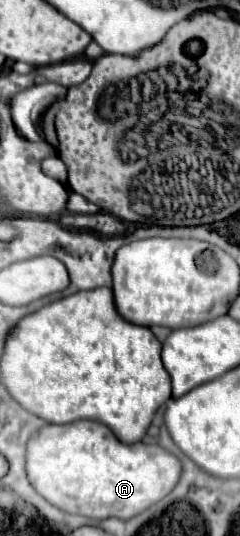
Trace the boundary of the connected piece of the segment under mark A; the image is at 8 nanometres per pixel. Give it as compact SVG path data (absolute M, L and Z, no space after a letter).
M99 421L45 425L27 445L27 475L51 505L91 519L131 519L167 497L181 477L181 461L159 445L121 443Z

